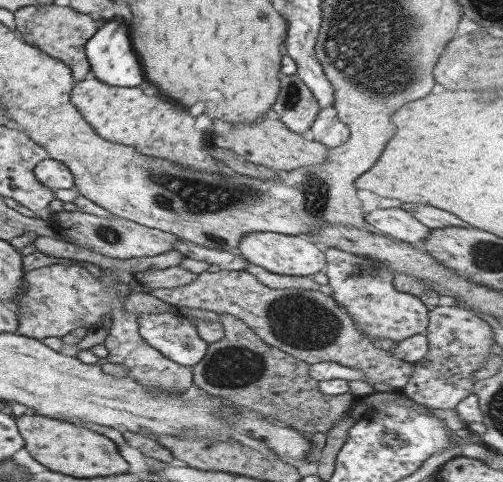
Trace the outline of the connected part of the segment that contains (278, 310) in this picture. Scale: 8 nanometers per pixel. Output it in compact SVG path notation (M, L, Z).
M246 270L203 272L188 285L154 289L151 295L172 306L229 313L241 319L267 345L280 349L307 364L334 362L364 373L370 385L386 383L402 389L414 372L414 365L399 360L374 346L374 341L356 326L348 311L324 292L306 288L270 289Z

